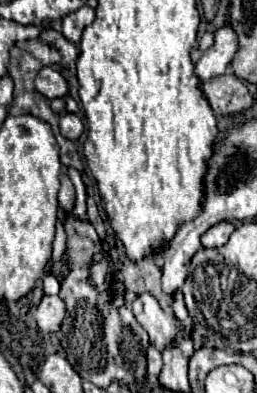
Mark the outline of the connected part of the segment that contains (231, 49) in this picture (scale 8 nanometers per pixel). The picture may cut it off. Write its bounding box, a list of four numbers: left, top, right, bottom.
[196,21,238,83]

